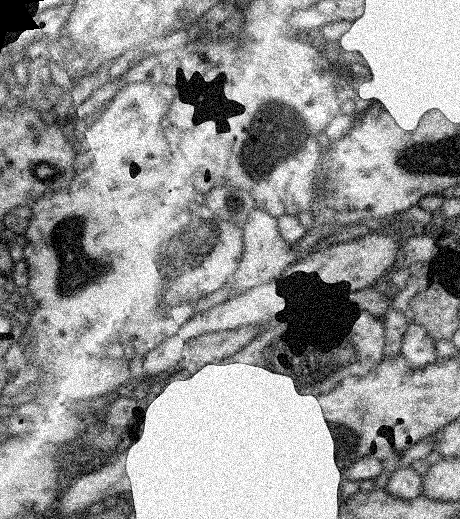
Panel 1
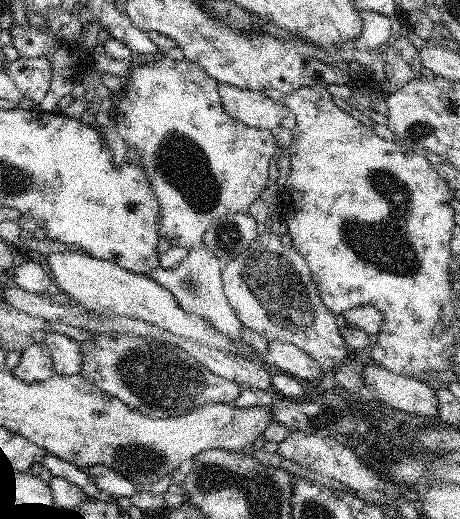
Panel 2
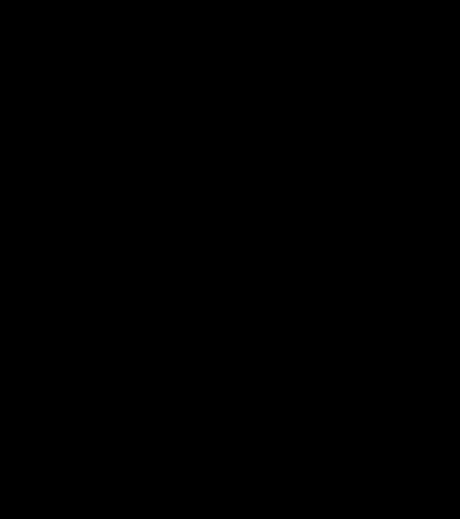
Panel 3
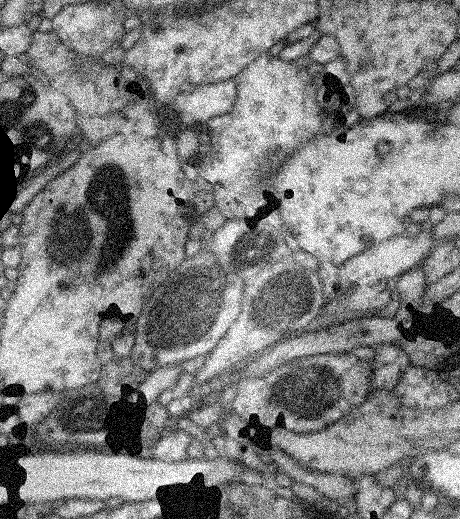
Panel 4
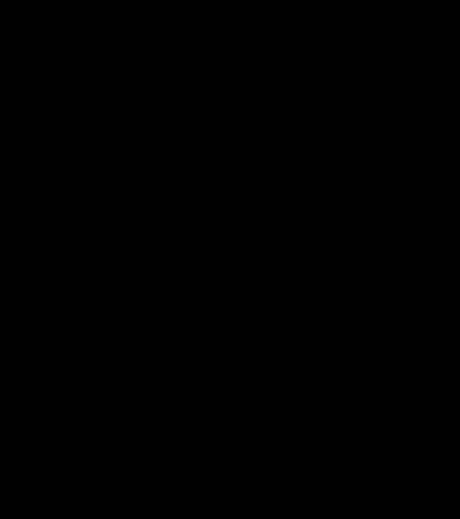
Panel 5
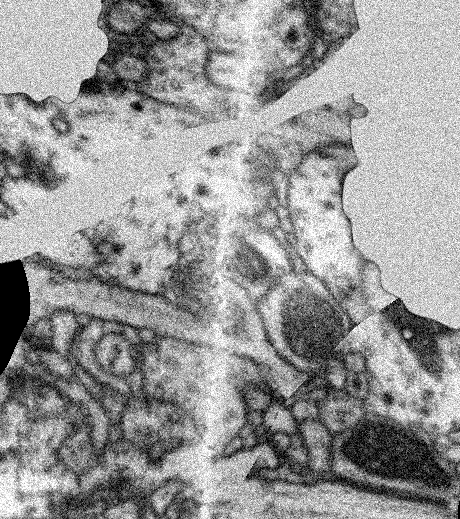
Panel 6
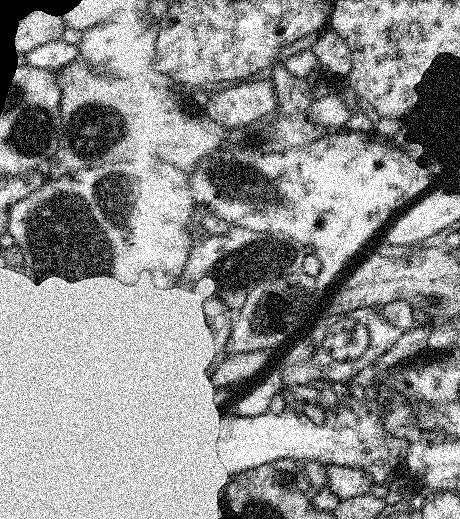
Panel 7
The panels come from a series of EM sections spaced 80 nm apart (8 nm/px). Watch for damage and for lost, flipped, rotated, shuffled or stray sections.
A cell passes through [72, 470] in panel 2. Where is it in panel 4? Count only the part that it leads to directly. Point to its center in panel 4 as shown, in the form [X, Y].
[372, 500]

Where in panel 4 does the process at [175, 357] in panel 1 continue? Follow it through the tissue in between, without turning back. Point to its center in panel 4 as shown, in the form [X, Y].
[157, 381]

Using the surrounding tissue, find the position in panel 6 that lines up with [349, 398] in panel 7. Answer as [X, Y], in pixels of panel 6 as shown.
[126, 426]

